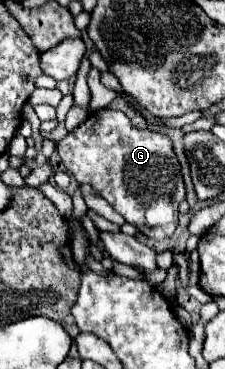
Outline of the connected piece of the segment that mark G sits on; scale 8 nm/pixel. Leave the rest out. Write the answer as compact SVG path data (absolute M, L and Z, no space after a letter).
M112 108L92 112L84 124L68 132L58 144L62 164L80 184L90 184L126 222L150 238L170 238L178 224L178 204L184 200L180 164L168 136L140 130L130 118Z

